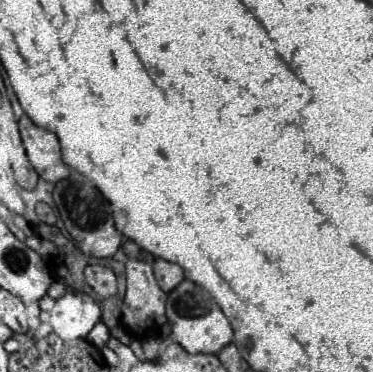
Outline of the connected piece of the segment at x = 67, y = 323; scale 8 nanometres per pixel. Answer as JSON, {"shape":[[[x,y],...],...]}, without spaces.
{"shape":[[[65,293],[55,301],[49,323],[61,339],[85,339],[101,321],[101,305],[85,293]]]}

